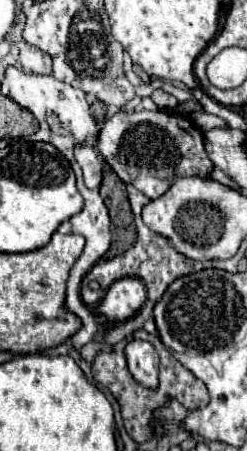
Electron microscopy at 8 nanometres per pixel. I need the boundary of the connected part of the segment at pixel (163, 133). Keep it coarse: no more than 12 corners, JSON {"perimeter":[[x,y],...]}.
{"perimeter":[[118,111],[96,151],[148,199],[214,167],[168,111]]}

